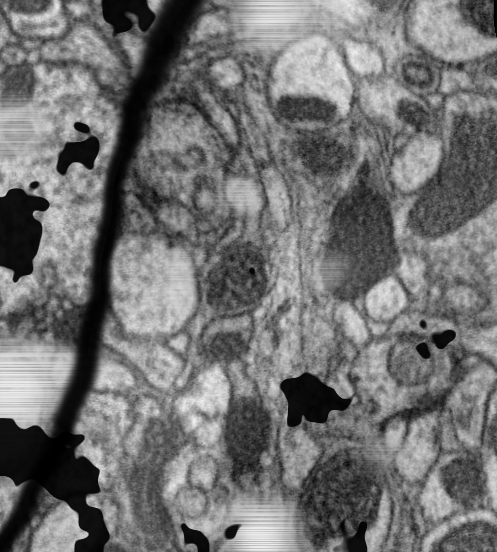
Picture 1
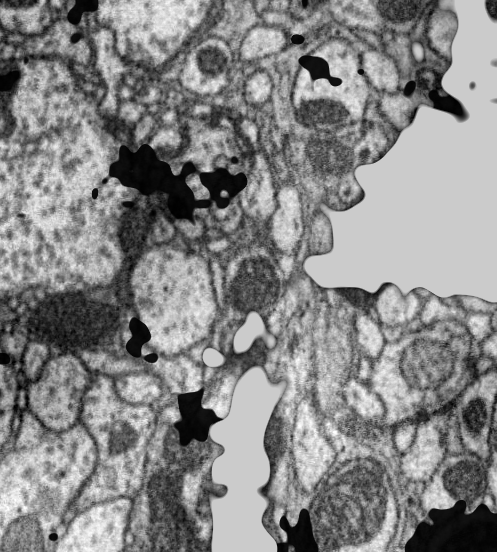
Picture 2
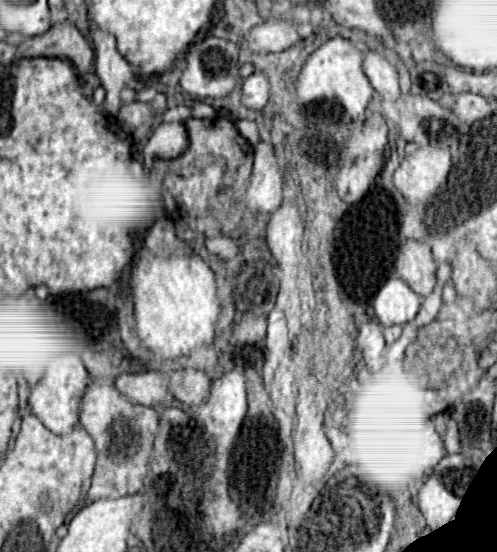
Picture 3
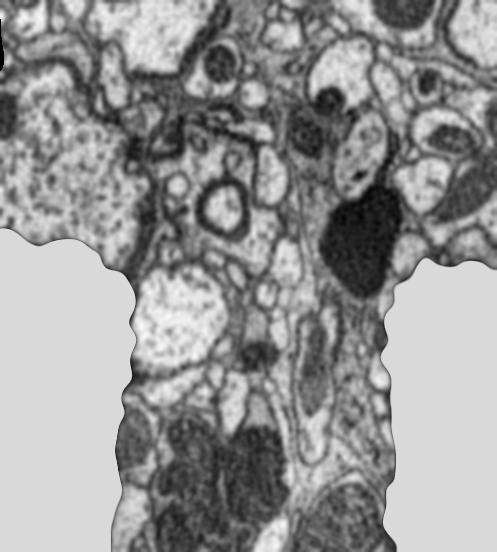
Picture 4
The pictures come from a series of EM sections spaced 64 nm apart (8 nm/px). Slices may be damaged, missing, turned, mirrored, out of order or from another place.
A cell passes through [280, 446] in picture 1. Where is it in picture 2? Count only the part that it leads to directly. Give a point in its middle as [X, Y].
[313, 454]

